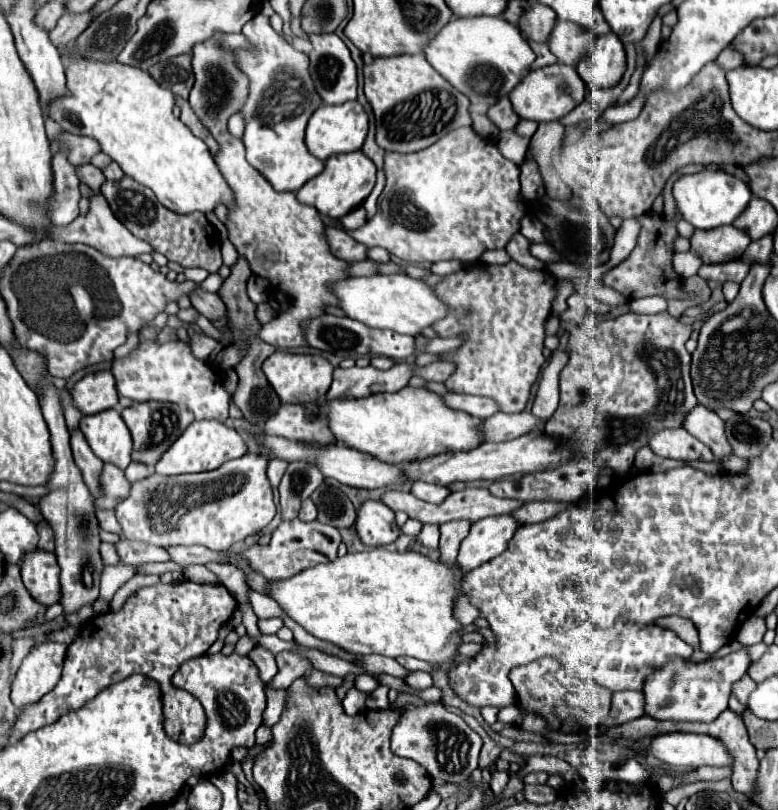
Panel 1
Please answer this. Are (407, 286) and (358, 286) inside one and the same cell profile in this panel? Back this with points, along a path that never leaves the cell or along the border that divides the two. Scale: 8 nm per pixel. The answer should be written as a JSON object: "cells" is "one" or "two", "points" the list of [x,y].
{"cells":"one","points":[[377,296]]}

